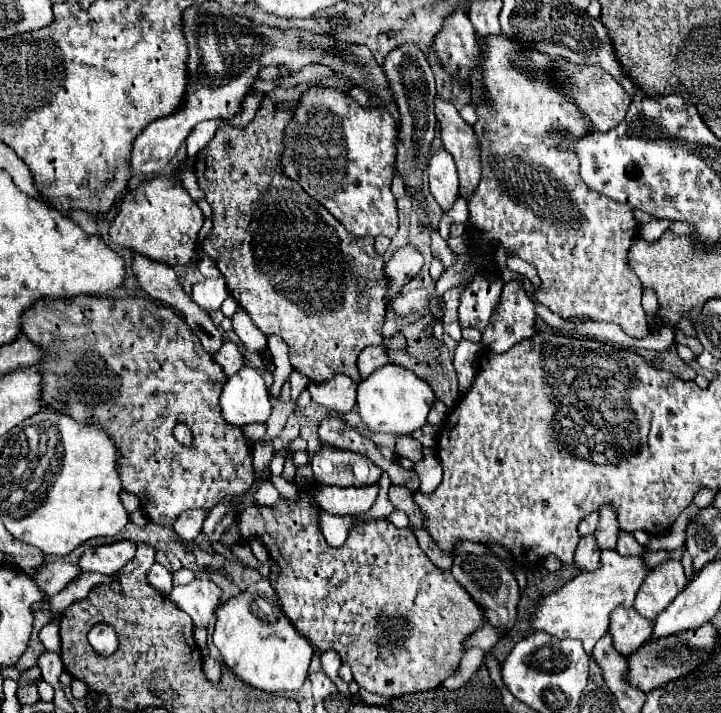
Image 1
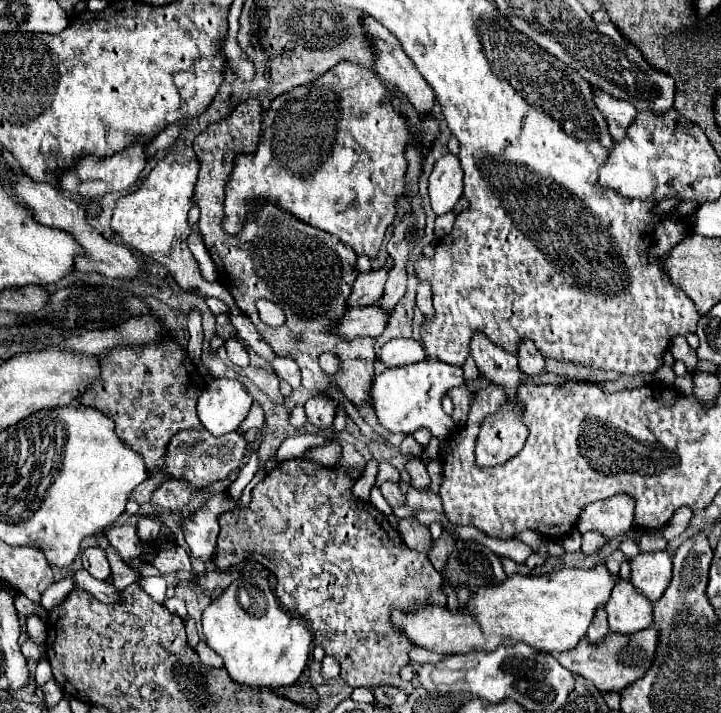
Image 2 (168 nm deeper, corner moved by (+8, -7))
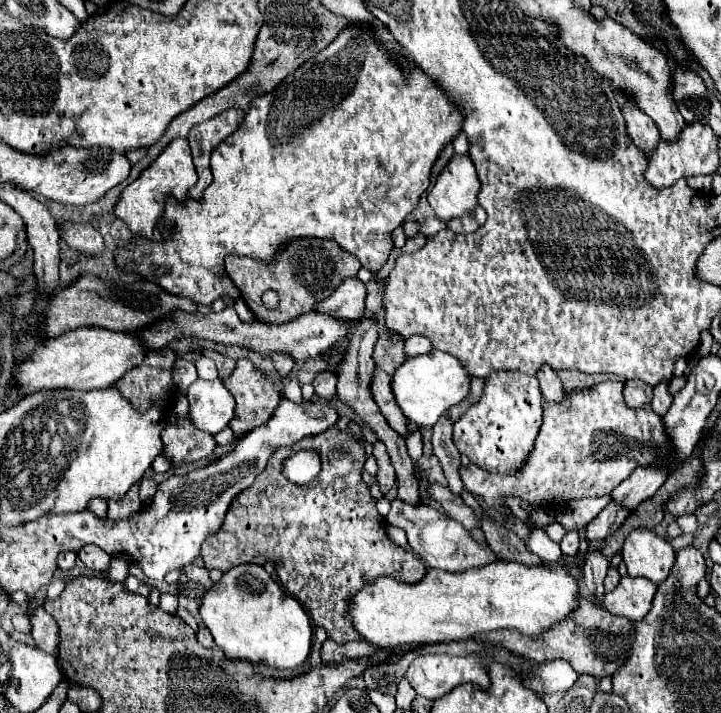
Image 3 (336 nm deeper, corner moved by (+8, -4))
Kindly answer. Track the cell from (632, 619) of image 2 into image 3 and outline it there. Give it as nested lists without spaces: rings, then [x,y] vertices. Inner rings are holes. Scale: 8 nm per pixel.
[[[626,575],[620,579],[614,591],[606,593],[602,607],[612,615],[630,619],[632,623],[642,621],[650,611],[654,593],[656,593],[656,585],[652,581],[646,581],[644,577],[636,579]]]

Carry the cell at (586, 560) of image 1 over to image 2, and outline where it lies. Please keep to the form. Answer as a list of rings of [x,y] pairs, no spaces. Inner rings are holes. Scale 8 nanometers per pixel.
[[[586,532],[582,534],[582,552],[594,554],[606,544],[606,538],[600,532]]]

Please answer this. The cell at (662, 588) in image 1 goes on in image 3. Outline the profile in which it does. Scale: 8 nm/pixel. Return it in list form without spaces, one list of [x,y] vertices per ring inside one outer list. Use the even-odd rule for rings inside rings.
[[[650,529],[632,531],[622,545],[622,559],[630,577],[646,577],[660,585],[674,565],[674,549]]]

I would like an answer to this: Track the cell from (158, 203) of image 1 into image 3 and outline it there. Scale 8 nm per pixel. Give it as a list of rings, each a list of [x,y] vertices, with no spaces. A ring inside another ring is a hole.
[[[178,137],[160,153],[160,157],[134,183],[130,183],[122,191],[122,195],[114,207],[114,213],[122,221],[126,221],[126,225],[132,233],[160,243],[160,241],[164,241],[164,235],[160,231],[160,221],[162,221],[168,197],[178,199],[178,203],[186,201],[186,193],[196,183],[196,179],[198,177],[196,177],[196,169],[192,163],[188,139]]]

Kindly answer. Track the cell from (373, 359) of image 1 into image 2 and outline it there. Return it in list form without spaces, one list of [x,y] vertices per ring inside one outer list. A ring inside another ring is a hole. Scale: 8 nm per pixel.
[[[394,338],[390,342],[386,342],[380,348],[380,360],[386,368],[396,368],[396,366],[408,366],[408,364],[416,364],[424,358],[424,350],[422,344],[412,340],[412,338]]]

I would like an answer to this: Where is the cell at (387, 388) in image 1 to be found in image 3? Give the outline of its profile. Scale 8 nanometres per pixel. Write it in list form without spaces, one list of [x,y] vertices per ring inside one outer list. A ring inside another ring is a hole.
[[[434,349],[426,355],[408,357],[402,365],[398,365],[392,375],[390,387],[398,407],[410,423],[416,423],[418,427],[432,427],[444,411],[460,403],[468,395],[470,375],[466,373],[466,369],[462,369],[456,357]]]

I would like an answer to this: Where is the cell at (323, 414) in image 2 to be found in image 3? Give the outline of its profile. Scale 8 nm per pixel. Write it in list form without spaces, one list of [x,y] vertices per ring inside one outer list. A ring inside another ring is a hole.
[[[320,371],[314,379],[316,397],[322,401],[332,401],[336,395],[336,375],[328,371]]]

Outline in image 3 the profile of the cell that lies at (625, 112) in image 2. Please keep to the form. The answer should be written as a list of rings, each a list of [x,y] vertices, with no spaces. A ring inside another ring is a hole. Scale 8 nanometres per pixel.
[[[632,101],[620,103],[620,111],[624,115],[626,131],[628,131],[628,137],[632,139],[632,143],[644,153],[654,149],[654,145],[658,145],[658,141],[660,141],[660,133],[658,133],[658,127],[654,125],[654,121],[650,117],[646,117],[646,113],[642,113]]]

